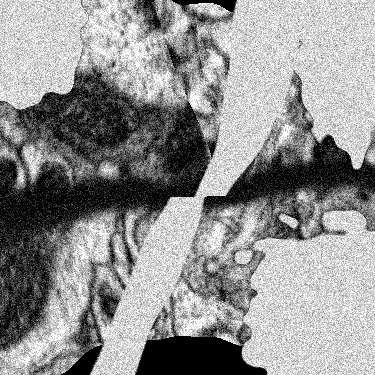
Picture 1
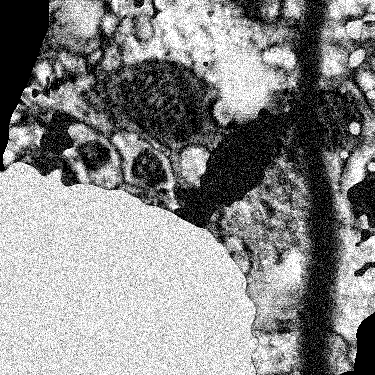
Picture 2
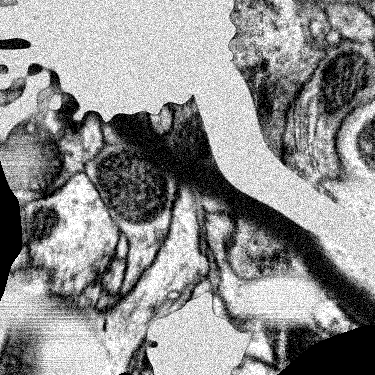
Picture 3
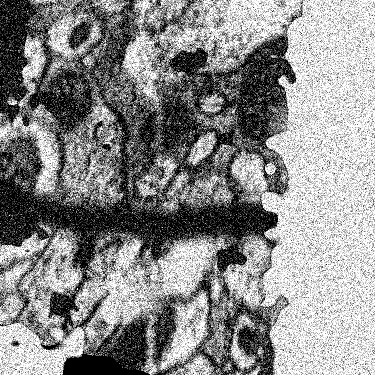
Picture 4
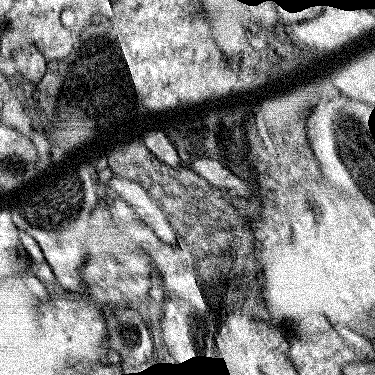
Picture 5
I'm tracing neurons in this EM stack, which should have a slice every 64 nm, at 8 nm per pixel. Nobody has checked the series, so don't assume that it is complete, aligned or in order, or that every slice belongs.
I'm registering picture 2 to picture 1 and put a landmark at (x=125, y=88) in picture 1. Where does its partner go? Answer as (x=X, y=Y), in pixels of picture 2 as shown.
(x=202, y=76)

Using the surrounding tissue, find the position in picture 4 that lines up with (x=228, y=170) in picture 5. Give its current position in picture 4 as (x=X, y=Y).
(x=151, y=164)

